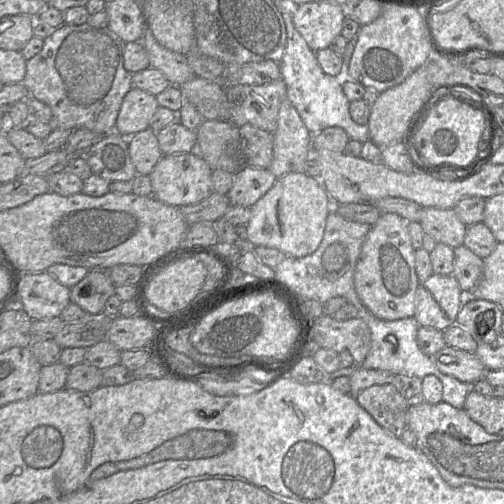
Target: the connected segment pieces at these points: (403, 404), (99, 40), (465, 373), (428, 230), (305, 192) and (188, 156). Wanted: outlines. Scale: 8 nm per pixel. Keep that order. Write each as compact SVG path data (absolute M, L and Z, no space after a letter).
M392 383L372 385L361 391L356 400L381 427L401 437L410 405Z
M88 23L81 25L63 24L44 39L42 49L26 63L26 74L22 84L29 91L29 98L48 105L52 111L53 129L67 131L89 129L107 135L115 131L117 116L126 93L131 89L131 76L124 67L125 42L108 26L93 27Z
M448 345L430 357L442 373L455 377L470 387L483 379L489 371L475 352L467 352Z
M422 207L418 222L424 233L434 238L436 243L443 243L453 249L464 244L467 226L454 209Z
M291 172L277 178L273 186L250 209L251 216L246 226L247 240L252 247L276 248L286 257L300 258L312 254L319 247L324 235L327 216L332 211L332 200L319 179L304 172Z
M190 152L162 155L149 173L152 194L158 200L174 207L196 204L213 192L212 171L202 157Z

